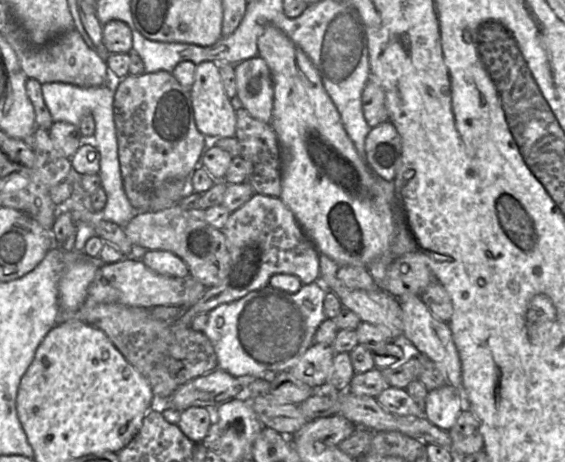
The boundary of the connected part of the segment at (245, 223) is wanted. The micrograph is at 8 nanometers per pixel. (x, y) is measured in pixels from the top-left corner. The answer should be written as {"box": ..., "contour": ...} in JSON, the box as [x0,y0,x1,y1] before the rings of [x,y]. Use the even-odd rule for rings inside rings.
{"box":[174,193,320,327],"contour":[[[255,193],[248,202],[230,214],[221,231],[230,253],[229,273],[221,284],[208,288],[195,305],[185,309],[174,321],[175,325],[191,327],[196,315],[209,313],[221,304],[234,302],[266,287],[274,274],[294,275],[303,285],[319,280],[320,253],[280,198]]]}

